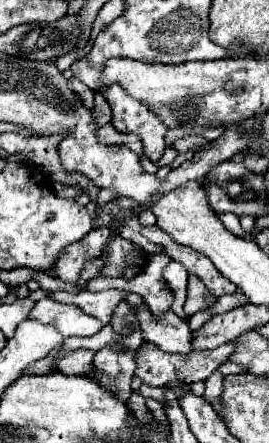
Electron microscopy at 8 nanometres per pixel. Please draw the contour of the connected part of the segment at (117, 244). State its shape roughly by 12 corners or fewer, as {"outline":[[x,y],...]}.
{"outline":[[115,236],[105,248],[101,276],[131,280],[141,264],[127,258],[143,250]]}

